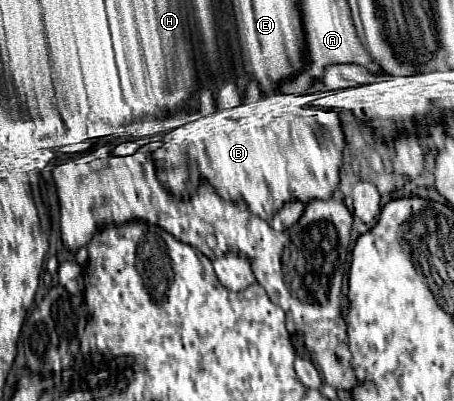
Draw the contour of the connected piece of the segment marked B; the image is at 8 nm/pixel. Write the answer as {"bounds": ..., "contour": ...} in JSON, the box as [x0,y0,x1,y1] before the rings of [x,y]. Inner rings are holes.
{"bounds":[153,94,345,222],"contour":[[[275,94],[275,96],[269,96],[269,98],[259,98],[257,102],[251,102],[251,104],[241,104],[237,108],[231,108],[231,110],[217,110],[205,118],[199,118],[195,122],[189,122],[185,126],[179,126],[171,132],[167,132],[163,136],[163,146],[159,150],[153,152],[153,160],[155,160],[155,166],[157,166],[157,174],[159,174],[159,180],[161,184],[175,196],[181,196],[181,198],[189,198],[189,194],[195,192],[195,188],[201,184],[201,178],[207,180],[209,184],[213,184],[213,188],[219,192],[221,198],[225,200],[245,200],[249,210],[257,216],[261,216],[263,220],[271,222],[273,214],[289,200],[301,200],[303,204],[311,202],[311,200],[329,200],[333,196],[333,192],[337,190],[339,186],[339,170],[341,170],[341,164],[343,164],[343,148],[345,148],[345,136],[343,136],[343,130],[341,130],[341,120],[339,120],[339,112],[337,110],[319,110],[319,108],[313,108],[309,106],[309,96],[293,96],[293,94]]]}

